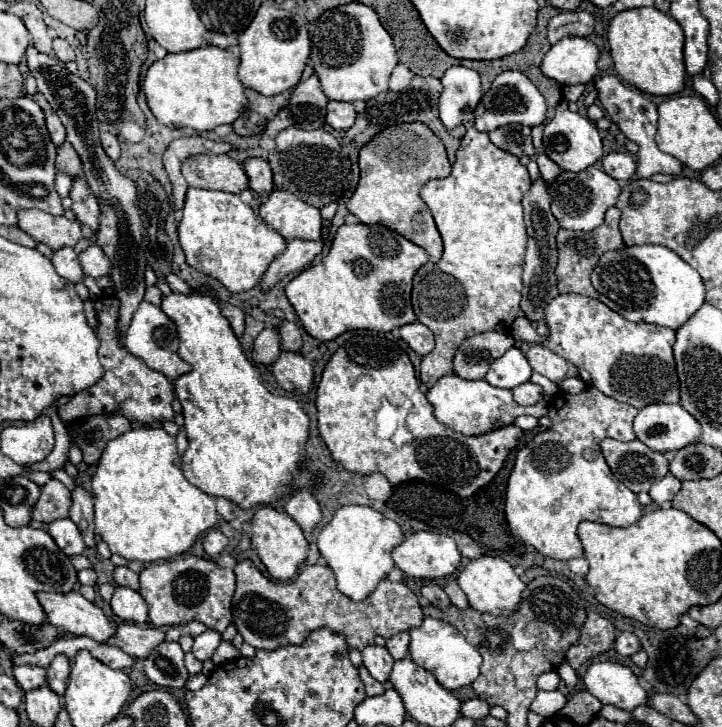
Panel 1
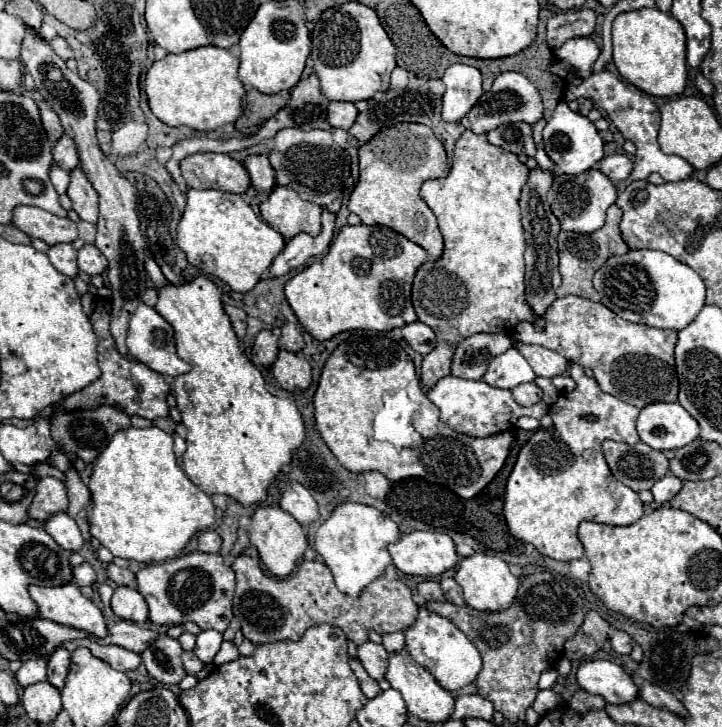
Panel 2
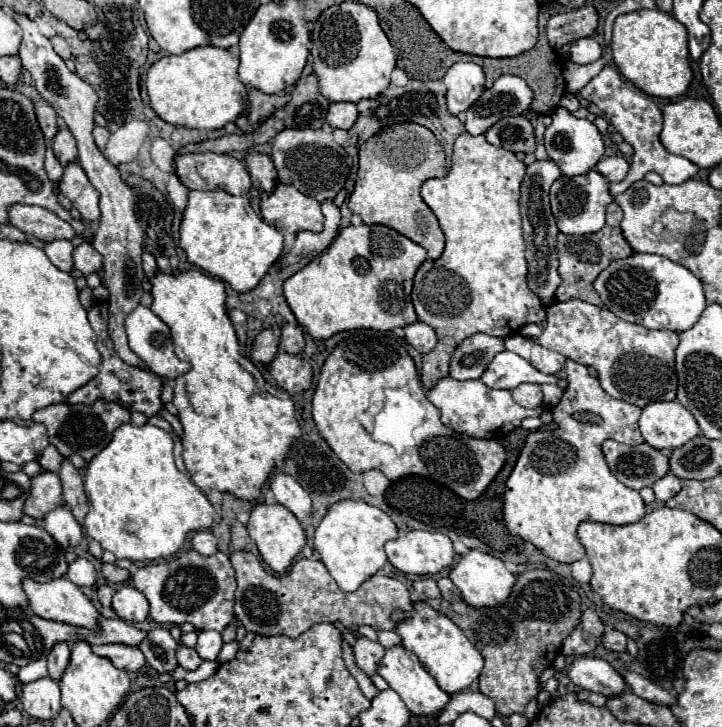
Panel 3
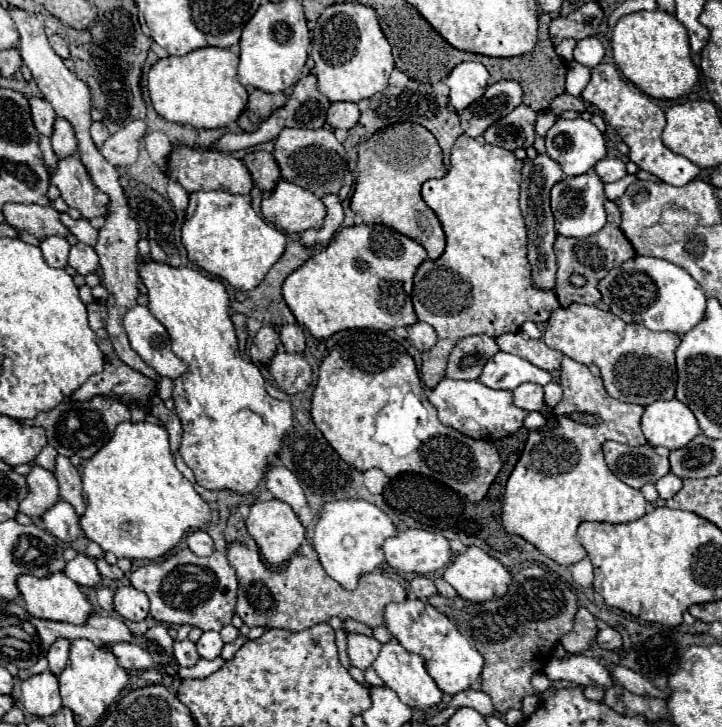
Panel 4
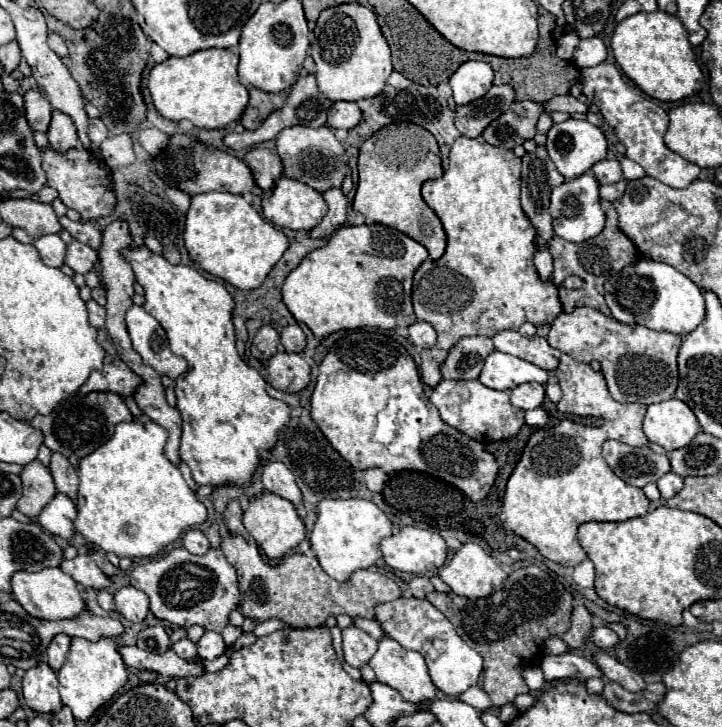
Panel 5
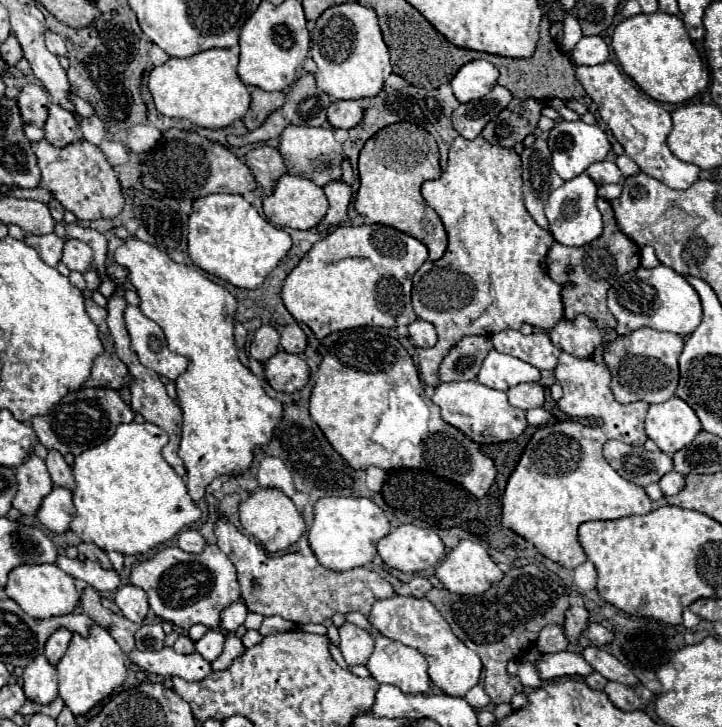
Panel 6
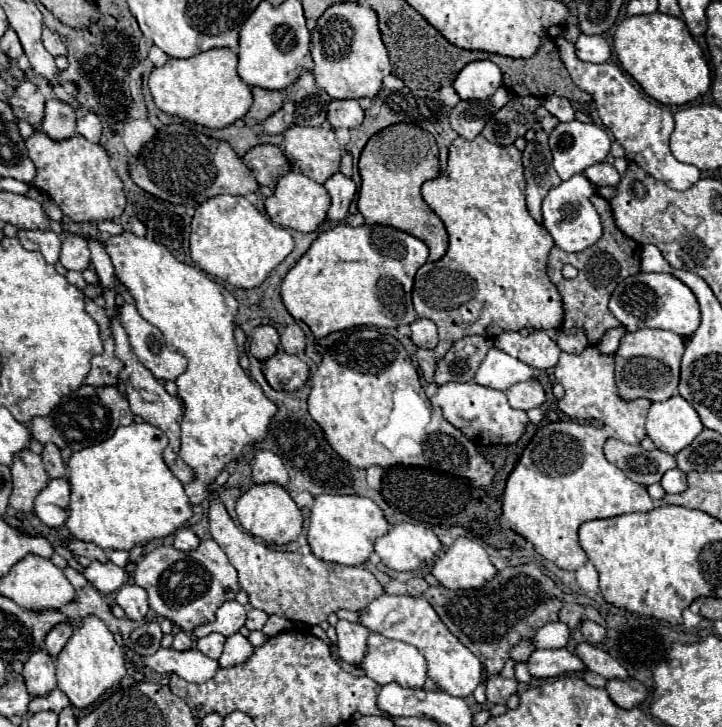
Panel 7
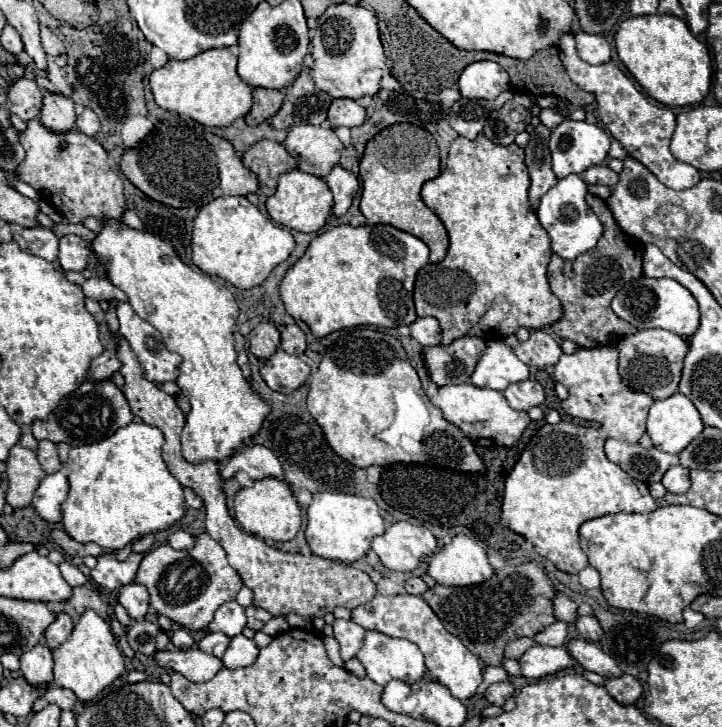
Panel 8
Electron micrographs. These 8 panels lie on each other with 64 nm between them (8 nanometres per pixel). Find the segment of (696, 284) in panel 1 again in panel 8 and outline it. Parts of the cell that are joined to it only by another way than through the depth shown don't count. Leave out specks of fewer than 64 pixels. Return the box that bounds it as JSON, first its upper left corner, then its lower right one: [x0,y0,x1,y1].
[612,276,700,338]

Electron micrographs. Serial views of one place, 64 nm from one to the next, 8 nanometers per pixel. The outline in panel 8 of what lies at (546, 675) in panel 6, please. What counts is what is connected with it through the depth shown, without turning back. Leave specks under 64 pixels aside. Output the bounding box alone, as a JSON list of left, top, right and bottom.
[518,644,574,680]

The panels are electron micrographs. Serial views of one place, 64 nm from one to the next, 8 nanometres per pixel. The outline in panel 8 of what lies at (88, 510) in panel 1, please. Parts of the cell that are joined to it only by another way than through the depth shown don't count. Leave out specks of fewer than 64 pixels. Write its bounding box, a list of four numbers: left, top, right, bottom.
[36,440,62,474]

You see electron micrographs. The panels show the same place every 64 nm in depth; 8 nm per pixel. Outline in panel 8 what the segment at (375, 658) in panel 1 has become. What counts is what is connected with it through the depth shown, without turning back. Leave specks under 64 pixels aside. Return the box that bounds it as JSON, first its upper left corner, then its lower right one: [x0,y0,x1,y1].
[332,620,366,660]

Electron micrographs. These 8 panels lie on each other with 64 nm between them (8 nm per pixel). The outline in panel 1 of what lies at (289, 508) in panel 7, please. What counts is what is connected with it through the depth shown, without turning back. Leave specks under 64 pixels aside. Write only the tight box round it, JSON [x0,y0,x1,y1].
[252,506,308,580]

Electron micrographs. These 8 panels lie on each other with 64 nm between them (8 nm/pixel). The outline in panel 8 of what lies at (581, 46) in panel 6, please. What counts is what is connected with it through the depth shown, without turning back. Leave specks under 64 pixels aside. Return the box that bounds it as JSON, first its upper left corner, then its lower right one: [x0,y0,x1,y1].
[576,32,610,64]

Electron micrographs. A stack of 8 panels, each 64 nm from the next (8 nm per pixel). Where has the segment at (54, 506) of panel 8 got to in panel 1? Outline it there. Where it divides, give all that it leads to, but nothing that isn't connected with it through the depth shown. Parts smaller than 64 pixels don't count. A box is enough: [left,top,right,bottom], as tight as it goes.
[48,518,84,556]

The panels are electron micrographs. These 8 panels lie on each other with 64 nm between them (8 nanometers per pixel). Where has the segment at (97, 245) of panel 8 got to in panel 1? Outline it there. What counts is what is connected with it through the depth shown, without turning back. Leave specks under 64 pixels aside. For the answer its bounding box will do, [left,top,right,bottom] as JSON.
[160,286,310,510]

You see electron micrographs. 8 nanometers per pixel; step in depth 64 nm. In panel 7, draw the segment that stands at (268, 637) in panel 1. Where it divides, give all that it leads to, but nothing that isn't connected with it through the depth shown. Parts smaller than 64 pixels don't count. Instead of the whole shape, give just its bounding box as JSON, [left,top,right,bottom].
[208,498,384,624]

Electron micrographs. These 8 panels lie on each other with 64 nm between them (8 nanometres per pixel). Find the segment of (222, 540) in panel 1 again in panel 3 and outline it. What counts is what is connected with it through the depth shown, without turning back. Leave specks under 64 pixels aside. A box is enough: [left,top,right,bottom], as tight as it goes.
[192,530,216,556]

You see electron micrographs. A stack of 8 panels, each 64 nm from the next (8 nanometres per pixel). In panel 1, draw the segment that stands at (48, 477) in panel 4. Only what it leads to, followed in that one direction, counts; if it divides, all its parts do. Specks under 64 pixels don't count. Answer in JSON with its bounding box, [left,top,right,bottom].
[32,478,70,522]

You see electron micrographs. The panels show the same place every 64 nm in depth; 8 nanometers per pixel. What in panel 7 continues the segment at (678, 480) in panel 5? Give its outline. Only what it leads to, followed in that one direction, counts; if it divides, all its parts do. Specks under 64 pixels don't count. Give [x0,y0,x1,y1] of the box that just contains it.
[660,468,688,494]

